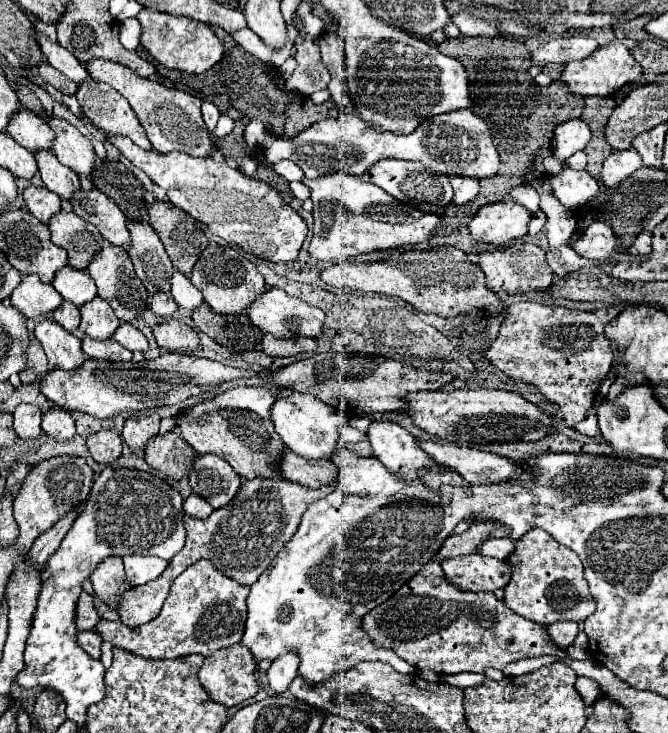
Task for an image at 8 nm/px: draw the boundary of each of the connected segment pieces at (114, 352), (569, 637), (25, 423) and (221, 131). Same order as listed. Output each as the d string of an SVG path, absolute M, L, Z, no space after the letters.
M90 336L82 338L82 350L90 358L98 360L132 360L132 352L120 346L116 340L94 340Z
M570 620L554 622L548 626L548 634L550 634L552 642L556 642L562 648L568 648L578 634L578 622L570 622Z
M24 402L24 404L16 406L12 416L14 416L14 430L20 438L36 438L42 432L42 428L40 428L42 412L38 406Z
M222 114L212 134L214 134L216 138L222 138L222 136L228 136L232 130L234 130L234 120L232 120L228 114Z

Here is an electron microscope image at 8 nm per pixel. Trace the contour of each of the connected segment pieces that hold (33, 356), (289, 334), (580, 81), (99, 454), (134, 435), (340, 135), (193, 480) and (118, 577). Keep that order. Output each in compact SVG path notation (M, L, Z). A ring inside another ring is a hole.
M30 334L30 344L26 348L26 370L22 370L18 376L22 380L22 384L30 384L34 380L38 380L44 372L50 370L50 364L46 360L46 354L42 350L42 344Z
M268 288L264 294L260 294L248 308L248 318L252 320L254 326L258 326L262 332L270 332L274 338L298 338L298 336L308 336L308 338L318 338L322 334L322 324L324 324L324 312L320 308L314 308L306 304L300 298L294 298L286 294L280 288Z
M610 42L606 46L600 46L590 54L590 58L568 62L562 66L560 80L568 86L568 90L576 96L612 96L618 92L624 84L630 80L636 80L642 76L640 64L632 58L630 50L622 42Z
M100 430L96 434L90 434L86 444L90 456L98 464L114 464L122 454L122 438L114 430Z
M156 412L142 414L142 416L130 416L124 422L122 438L134 452L144 452L146 442L158 434L160 428L160 416Z
M458 110L450 114L440 114L424 122L414 134L378 134L364 126L360 116L338 116L316 122L314 126L302 130L294 138L268 136L262 144L266 160L276 164L280 160L292 160L306 178L318 178L322 174L344 170L354 176L362 176L378 158L402 158L402 160L422 160L430 170L438 170L446 176L470 176L470 178L490 178L496 176L500 168L498 152L492 144L490 130L486 122L472 110ZM318 146L330 150L316 150Z
M198 454L188 472L188 482L192 492L206 498L214 508L230 502L242 484L234 468L216 454Z
M112 556L112 558L104 558L94 574L90 576L90 582L94 586L94 594L104 600L112 610L116 610L118 606L118 598L122 592L126 592L126 580L124 580L124 566L122 566L122 558L120 556Z

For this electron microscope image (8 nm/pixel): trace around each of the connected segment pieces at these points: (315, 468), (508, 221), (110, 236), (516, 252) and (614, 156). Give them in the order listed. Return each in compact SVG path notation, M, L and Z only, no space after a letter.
M286 448L286 452L280 458L278 470L282 472L282 478L298 482L308 488L318 488L324 484L330 484L338 476L338 468L330 460L308 460L302 458Z
M506 196L506 200L482 206L468 226L474 240L504 246L514 238L526 236L530 220L532 214L520 202Z
M76 190L72 198L68 200L72 204L72 210L82 220L94 224L102 238L116 246L130 246L130 232L126 228L126 216L110 198L106 198L100 190Z
M512 242L506 248L498 248L492 252L480 252L478 254L478 266L486 274L486 284L496 294L518 294L518 292L540 292L546 290L552 280L554 272L546 264L544 250L536 244L518 244Z
M618 150L612 152L602 164L602 180L608 188L616 188L624 178L642 168L642 158L636 150Z

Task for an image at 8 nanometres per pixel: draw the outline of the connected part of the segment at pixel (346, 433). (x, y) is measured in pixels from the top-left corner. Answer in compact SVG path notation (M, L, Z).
M342 426L338 429L340 439L344 443L356 443L367 439L367 434L362 433L351 426Z

